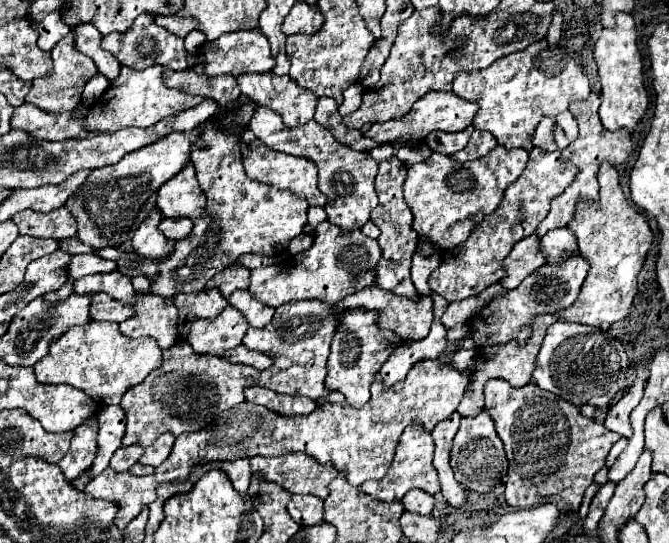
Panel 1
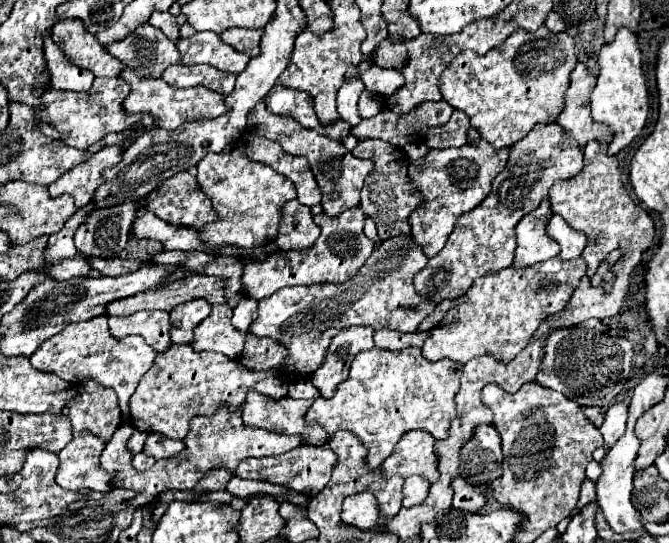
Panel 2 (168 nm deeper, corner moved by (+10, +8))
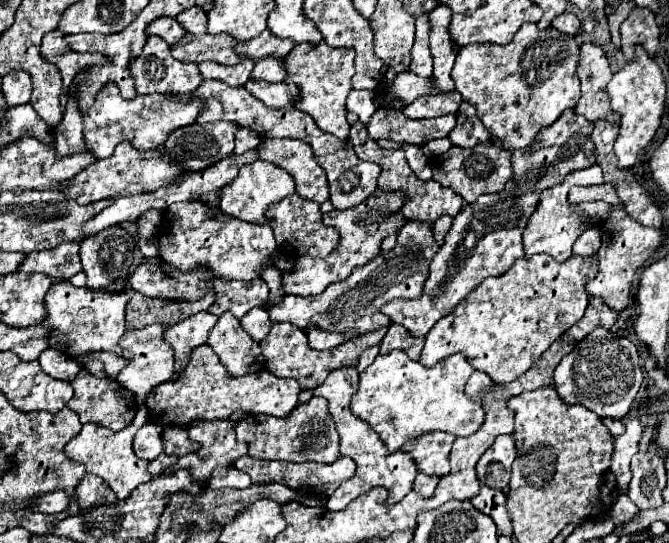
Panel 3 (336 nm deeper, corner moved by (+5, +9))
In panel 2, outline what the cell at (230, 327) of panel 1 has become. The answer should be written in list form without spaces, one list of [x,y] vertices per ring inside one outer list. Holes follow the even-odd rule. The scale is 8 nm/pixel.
[[[214,304],[210,316],[204,322],[200,322],[200,326],[196,326],[194,340],[190,346],[196,352],[214,350],[228,358],[238,358],[244,348],[246,334],[236,330],[230,324],[230,318],[232,308],[228,304]]]

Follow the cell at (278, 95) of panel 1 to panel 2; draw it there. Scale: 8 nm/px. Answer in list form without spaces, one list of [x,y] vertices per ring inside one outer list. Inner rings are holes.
[[[196,32],[190,38],[176,42],[178,52],[182,56],[182,64],[210,64],[228,74],[240,74],[248,64],[248,56],[240,54],[232,46],[224,44],[218,34],[212,32]]]

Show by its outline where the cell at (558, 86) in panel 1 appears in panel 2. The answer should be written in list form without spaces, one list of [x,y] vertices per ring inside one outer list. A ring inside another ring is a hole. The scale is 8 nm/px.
[[[546,26],[538,28],[536,32],[516,30],[504,40],[504,44],[484,56],[478,56],[472,50],[458,54],[442,72],[440,90],[448,104],[468,114],[470,124],[482,134],[484,140],[488,140],[496,148],[512,146],[520,138],[524,138],[524,134],[528,134],[534,124],[556,120],[564,106],[564,92],[570,86],[570,74],[576,62],[574,40],[568,34],[552,34]]]

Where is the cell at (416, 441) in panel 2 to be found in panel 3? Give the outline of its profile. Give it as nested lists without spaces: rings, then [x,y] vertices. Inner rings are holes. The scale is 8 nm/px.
[[[433,431],[405,443],[403,451],[415,459],[421,473],[443,477],[449,473],[449,451],[453,441],[455,437],[451,433]]]

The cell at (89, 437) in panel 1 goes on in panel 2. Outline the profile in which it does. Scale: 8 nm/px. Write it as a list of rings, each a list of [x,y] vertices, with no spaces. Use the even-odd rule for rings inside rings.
[[[86,382],[78,396],[62,408],[72,422],[72,430],[90,430],[98,438],[112,438],[120,426],[120,408],[114,390],[102,388],[96,382]]]

